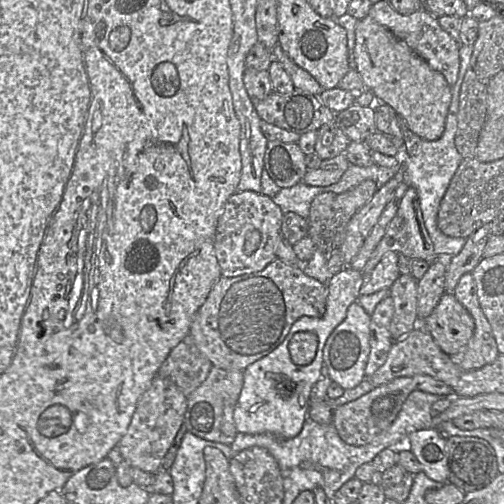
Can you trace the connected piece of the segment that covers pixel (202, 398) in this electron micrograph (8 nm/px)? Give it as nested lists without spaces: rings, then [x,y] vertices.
[[[212,367],[204,382],[187,396],[187,409],[183,422],[187,431],[204,440],[230,446],[238,434],[234,421],[234,411],[243,384],[243,371]]]

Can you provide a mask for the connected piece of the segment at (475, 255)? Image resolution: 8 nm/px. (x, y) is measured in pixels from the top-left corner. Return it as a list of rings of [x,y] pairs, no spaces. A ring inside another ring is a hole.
[[[490,223],[481,226],[466,239],[462,250],[447,261],[445,292],[453,293],[460,278],[472,273],[483,258],[483,251],[490,237]]]

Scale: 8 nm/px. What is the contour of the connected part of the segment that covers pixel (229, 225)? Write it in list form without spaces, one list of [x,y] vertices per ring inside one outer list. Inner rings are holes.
[[[236,191],[226,202],[219,217],[216,236],[215,254],[223,277],[236,277],[263,270],[276,259],[276,249],[281,236],[281,224],[284,213],[274,203],[273,198],[253,191]],[[254,230],[261,233],[258,249],[246,254],[247,236]]]

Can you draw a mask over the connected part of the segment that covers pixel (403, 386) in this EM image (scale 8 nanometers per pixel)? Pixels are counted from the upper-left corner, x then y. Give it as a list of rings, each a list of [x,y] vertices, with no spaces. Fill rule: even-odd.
[[[415,375],[396,378],[386,384],[375,386],[370,392],[333,411],[333,422],[339,437],[352,446],[364,446],[385,432],[396,419],[406,398],[415,390],[430,394],[454,397],[453,389],[444,382],[429,375]]]

